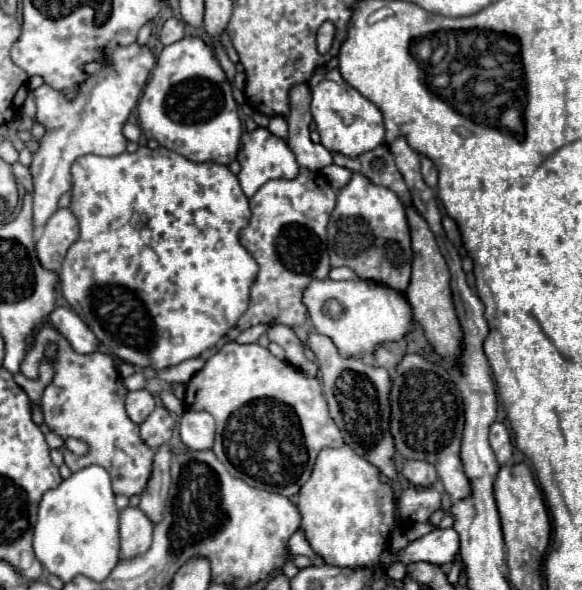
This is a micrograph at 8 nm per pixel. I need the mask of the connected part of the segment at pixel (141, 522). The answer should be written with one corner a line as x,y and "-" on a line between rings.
126,506
120,512
120,558
144,554
152,542
154,524
138,506

